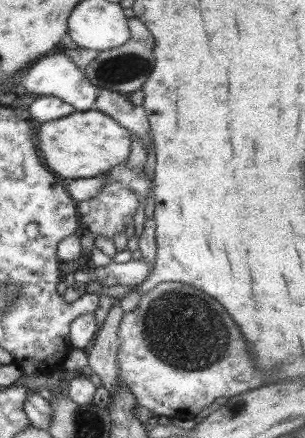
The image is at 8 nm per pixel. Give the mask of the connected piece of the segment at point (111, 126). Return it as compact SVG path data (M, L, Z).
M98 110L73 111L57 120L40 123L37 146L49 170L58 177L70 179L93 178L109 172L113 166L127 162L130 132L116 120Z

